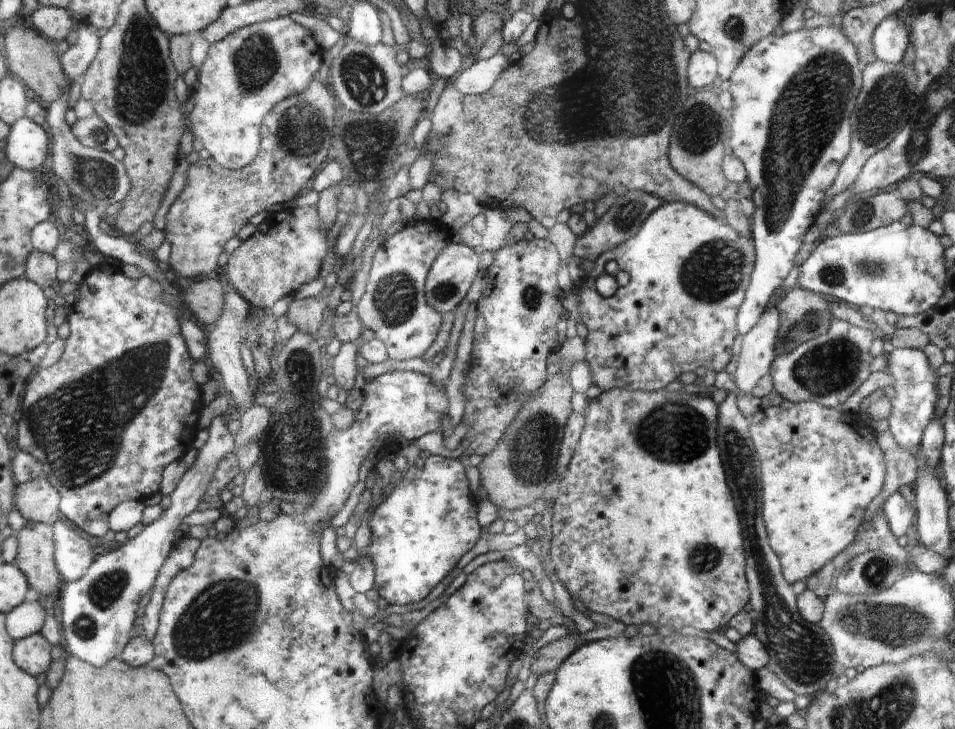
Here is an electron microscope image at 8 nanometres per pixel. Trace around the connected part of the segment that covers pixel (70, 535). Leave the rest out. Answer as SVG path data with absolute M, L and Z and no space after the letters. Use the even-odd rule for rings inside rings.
M61 520L55 524L55 557L65 582L82 579L97 558L92 542Z

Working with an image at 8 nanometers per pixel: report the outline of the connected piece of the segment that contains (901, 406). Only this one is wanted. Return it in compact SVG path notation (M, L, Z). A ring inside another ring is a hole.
M889 348L889 369L891 376L896 380L893 386L897 392L896 397L891 402L891 416L888 418L889 431L894 435L897 443L912 454L916 446L923 438L922 432L927 428L927 424L934 418L934 402L936 402L936 391L934 382L936 376L928 366L928 360L924 356L924 351L920 349Z

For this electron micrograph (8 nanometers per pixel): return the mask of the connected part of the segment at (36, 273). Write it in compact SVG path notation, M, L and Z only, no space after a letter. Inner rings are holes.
M35 248L28 261L26 276L36 281L44 290L50 287L58 289L60 267L60 261L54 254L51 255Z

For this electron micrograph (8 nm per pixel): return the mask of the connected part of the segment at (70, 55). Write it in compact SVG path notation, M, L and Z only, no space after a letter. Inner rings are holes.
M82 25L79 41L62 54L64 68L69 78L76 82L88 72L102 48L100 29L94 25Z

